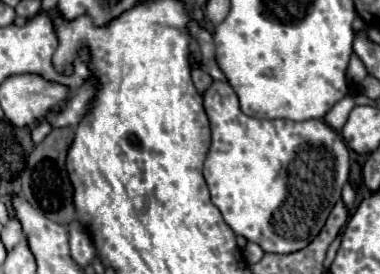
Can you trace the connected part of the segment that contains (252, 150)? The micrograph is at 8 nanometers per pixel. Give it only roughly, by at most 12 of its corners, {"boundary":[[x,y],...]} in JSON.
{"boundary":[[202,93],[212,203],[266,253],[304,249],[348,181],[322,119]]}

